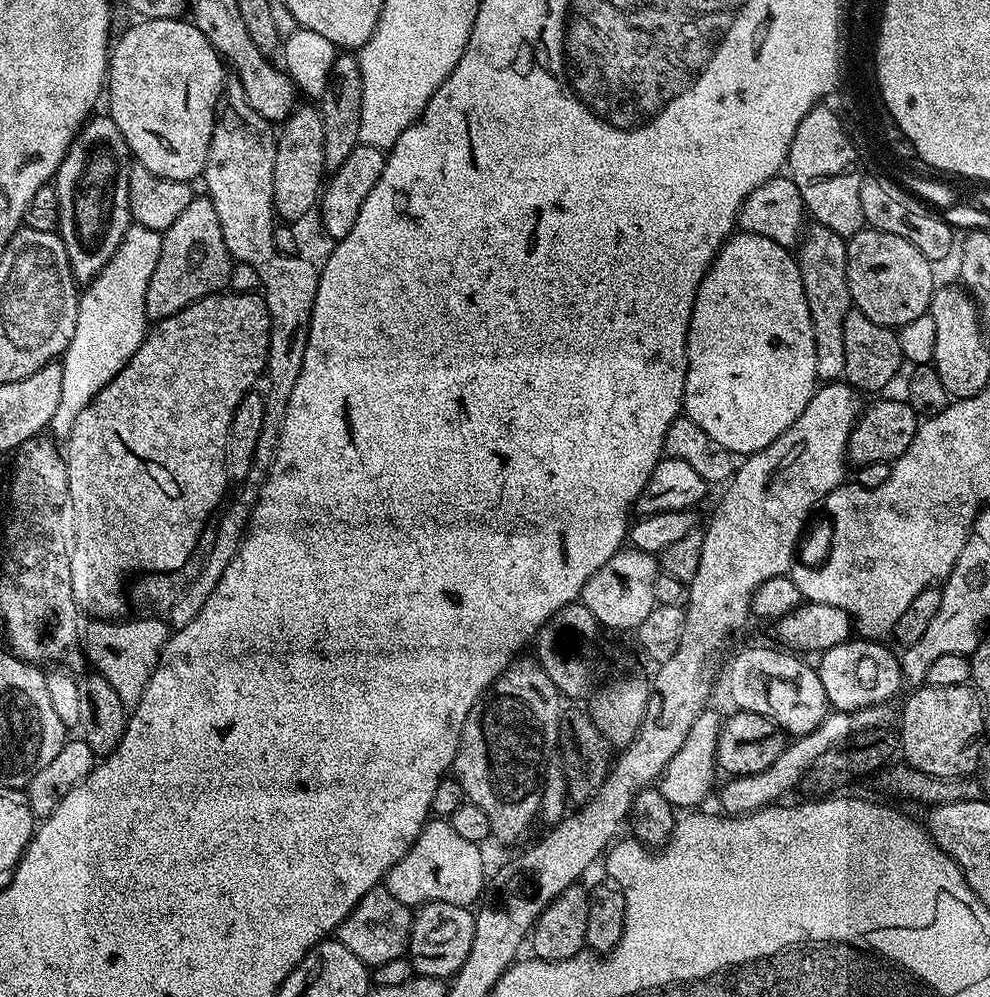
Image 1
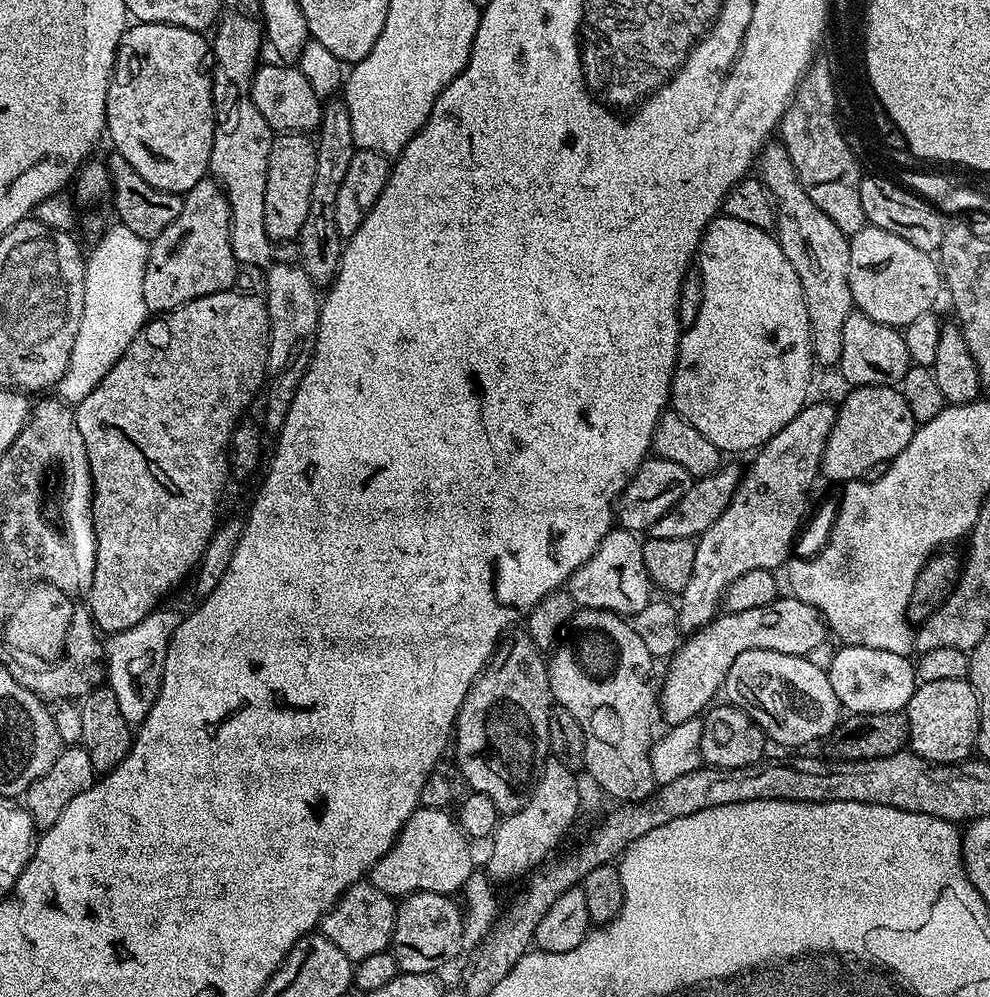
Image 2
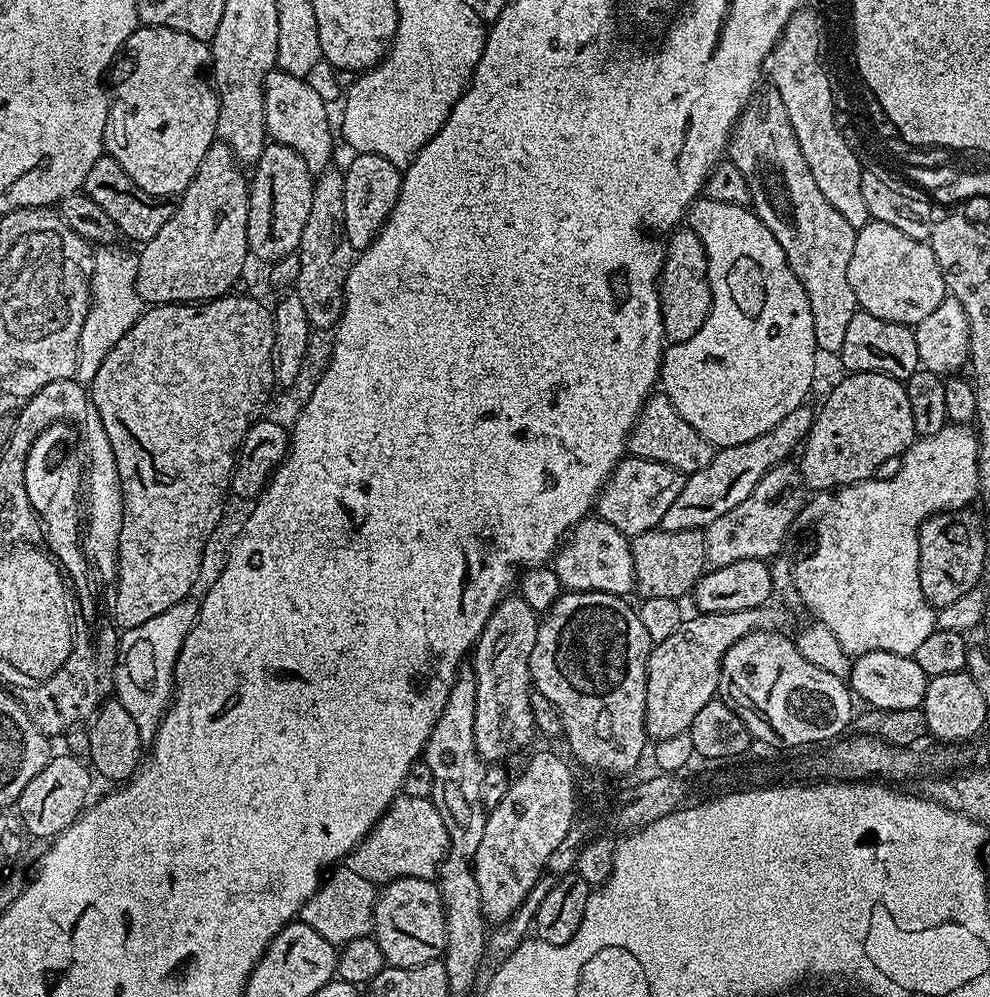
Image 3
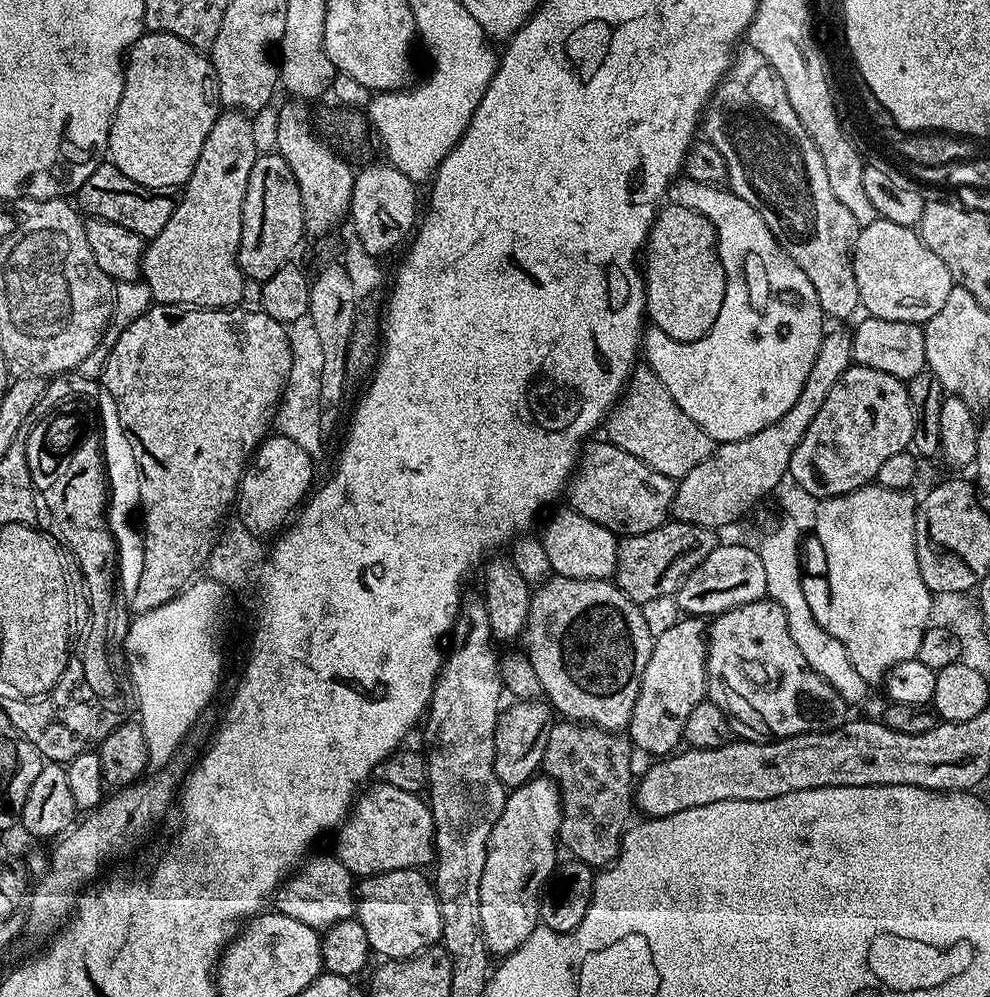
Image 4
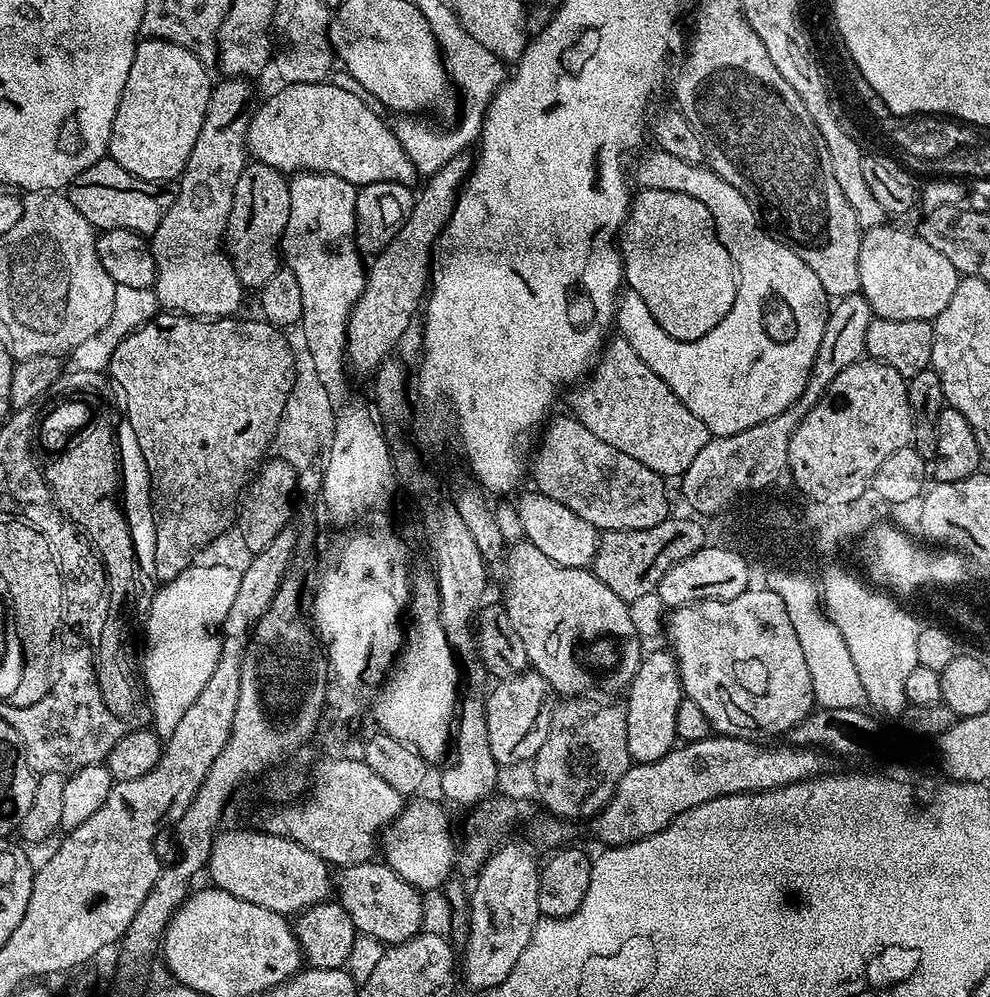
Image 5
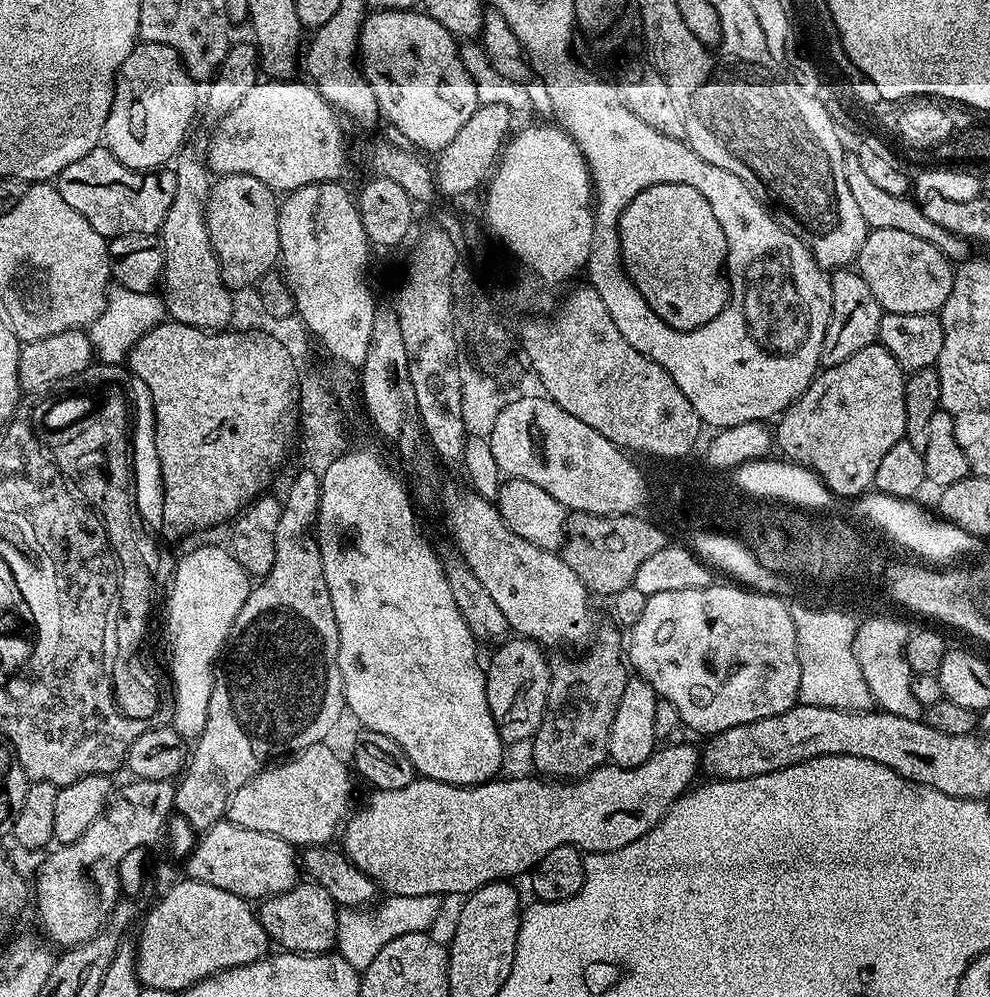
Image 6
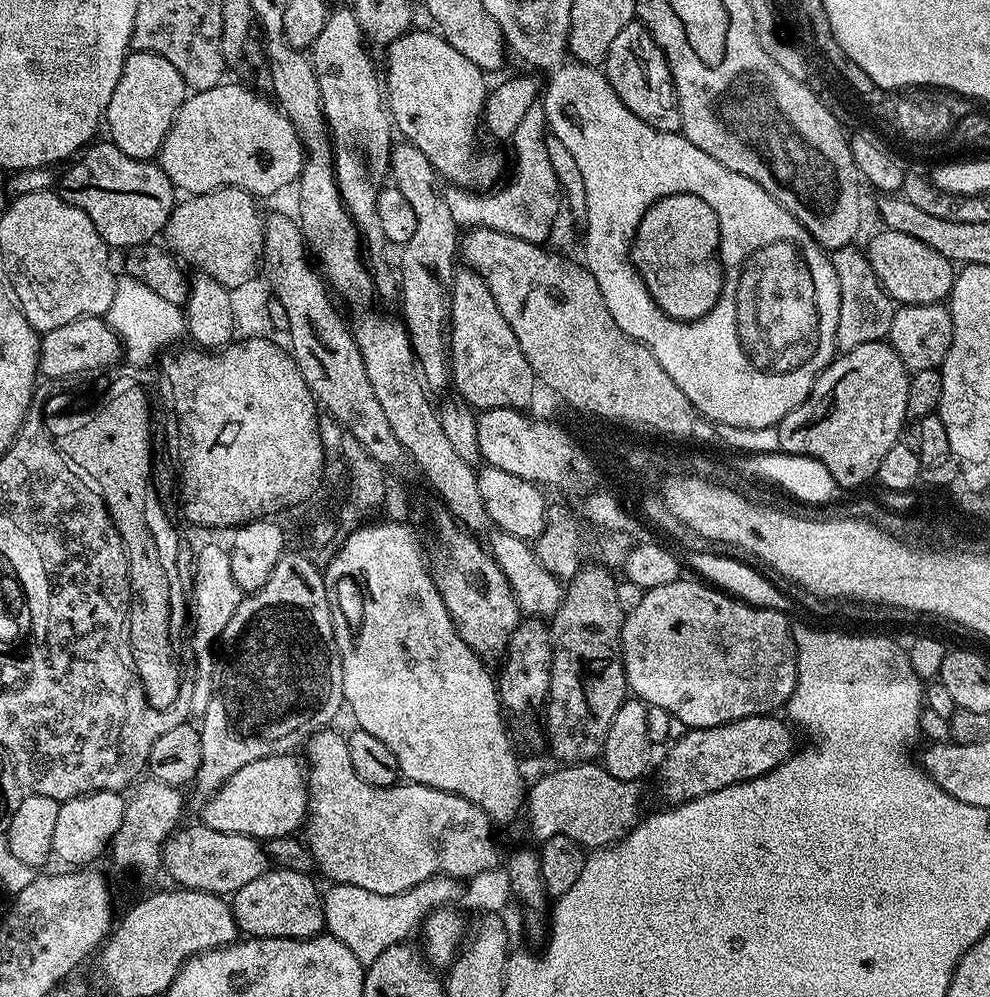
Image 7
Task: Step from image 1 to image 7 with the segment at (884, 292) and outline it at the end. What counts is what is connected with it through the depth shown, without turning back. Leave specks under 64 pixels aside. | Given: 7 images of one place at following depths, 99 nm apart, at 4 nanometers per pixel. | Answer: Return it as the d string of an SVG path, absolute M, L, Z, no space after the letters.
M884 228L866 245L868 261L878 274L878 282L892 295L897 305L938 304L947 301L956 281L956 272L951 260L947 260L934 246L910 238L910 234L898 234L898 230Z

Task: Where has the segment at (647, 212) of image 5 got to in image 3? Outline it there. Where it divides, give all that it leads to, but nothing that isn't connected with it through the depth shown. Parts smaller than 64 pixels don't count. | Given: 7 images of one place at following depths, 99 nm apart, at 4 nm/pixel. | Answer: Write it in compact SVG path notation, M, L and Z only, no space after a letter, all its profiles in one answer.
M680 228L669 237L667 254L658 281L663 330L669 343L689 341L702 328L712 305L712 287L709 286L708 256L697 234L689 228Z

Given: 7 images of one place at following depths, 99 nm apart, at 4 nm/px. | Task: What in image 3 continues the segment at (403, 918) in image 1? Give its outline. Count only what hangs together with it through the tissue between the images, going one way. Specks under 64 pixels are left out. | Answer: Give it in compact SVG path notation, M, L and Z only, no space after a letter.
M346 866L333 867L319 890L300 907L299 923L310 926L310 930L318 930L326 942L343 946L372 932L377 895L377 885L354 874L354 870Z

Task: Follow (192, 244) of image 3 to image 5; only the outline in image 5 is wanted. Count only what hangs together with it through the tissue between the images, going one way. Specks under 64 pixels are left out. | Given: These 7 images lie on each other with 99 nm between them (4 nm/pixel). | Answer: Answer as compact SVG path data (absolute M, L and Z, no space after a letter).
M248 78L221 81L210 94L202 130L198 130L198 142L194 142L194 150L190 150L184 172L178 178L174 202L150 236L156 263L154 291L157 305L181 316L232 318L239 313L236 311L246 295L226 251L226 233L230 206L234 202L234 186L238 186L246 163L246 117L254 108L253 81Z

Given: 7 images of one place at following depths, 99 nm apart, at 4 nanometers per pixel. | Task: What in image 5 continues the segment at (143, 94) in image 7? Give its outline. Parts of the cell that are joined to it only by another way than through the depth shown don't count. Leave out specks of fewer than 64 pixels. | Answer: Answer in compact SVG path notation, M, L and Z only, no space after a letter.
M141 39L136 46L134 62L130 62L130 74L126 74L126 86L114 114L108 143L110 159L143 180L172 182L179 178L190 158L190 150L194 150L194 142L198 142L198 130L202 130L206 106L210 102L214 80L208 77L208 72L209 65L203 64L197 56L190 54L190 50L174 42Z

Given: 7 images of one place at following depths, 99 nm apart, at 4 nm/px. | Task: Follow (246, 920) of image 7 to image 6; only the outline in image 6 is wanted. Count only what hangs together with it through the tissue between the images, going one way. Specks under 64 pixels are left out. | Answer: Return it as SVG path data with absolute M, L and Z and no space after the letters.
M309 880L298 882L294 888L280 895L265 897L258 906L258 915L269 939L275 943L277 941L283 951L298 952L304 955L325 955L335 947L338 912L338 906L330 898L330 894L326 893L326 888Z

